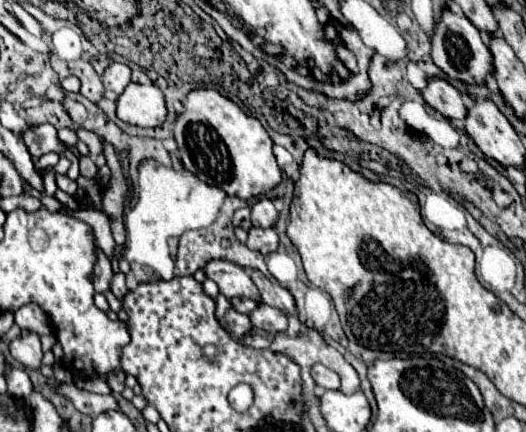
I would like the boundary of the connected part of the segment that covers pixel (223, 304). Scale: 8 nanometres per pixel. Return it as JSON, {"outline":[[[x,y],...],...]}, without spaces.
{"outline":[[[222,294],[216,298],[216,318],[220,326],[236,340],[248,336],[252,330],[250,318],[244,314],[236,314],[236,310],[232,310],[232,304]]]}

